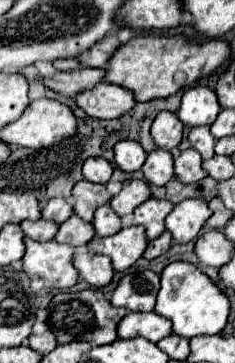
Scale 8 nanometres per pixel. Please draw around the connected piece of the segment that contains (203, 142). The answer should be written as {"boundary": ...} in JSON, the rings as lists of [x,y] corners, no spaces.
{"boundary":[[[195,127],[189,131],[189,143],[195,151],[201,153],[203,159],[211,159],[215,153],[213,153],[213,147],[215,147],[215,137],[211,135],[209,127]]]}

